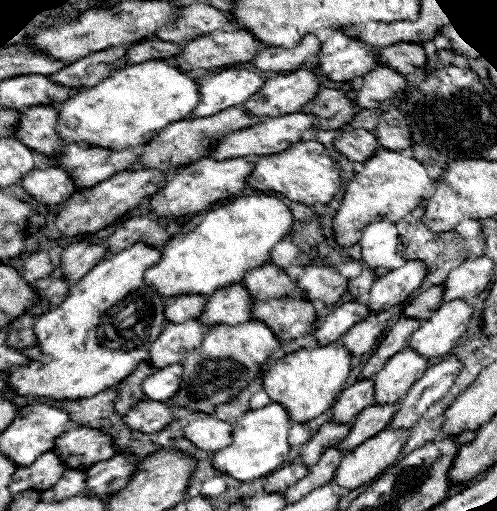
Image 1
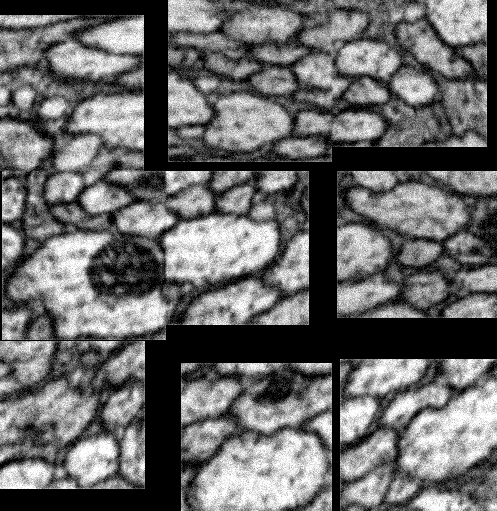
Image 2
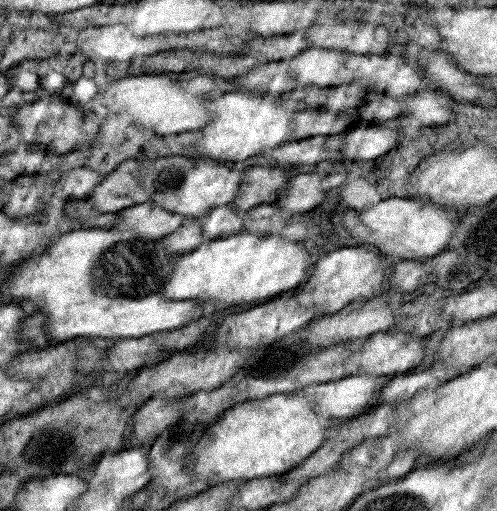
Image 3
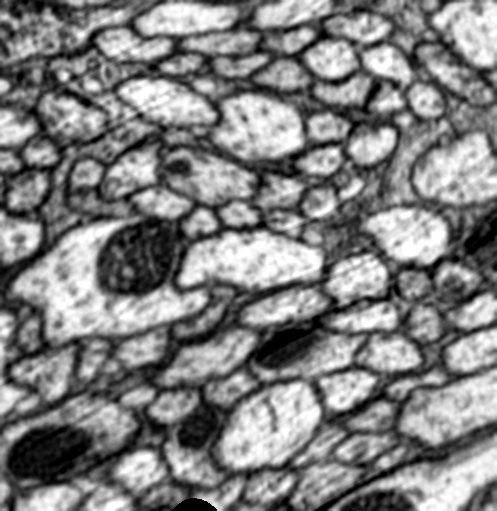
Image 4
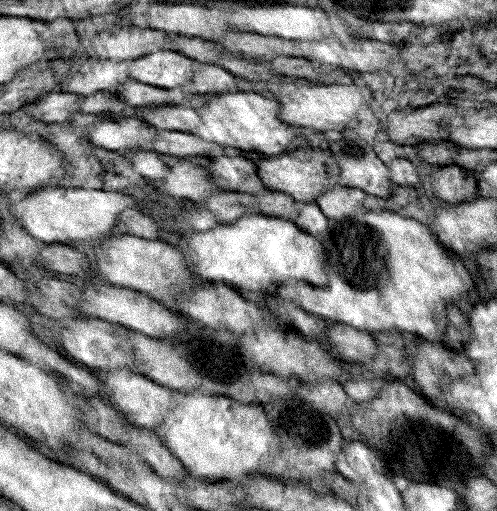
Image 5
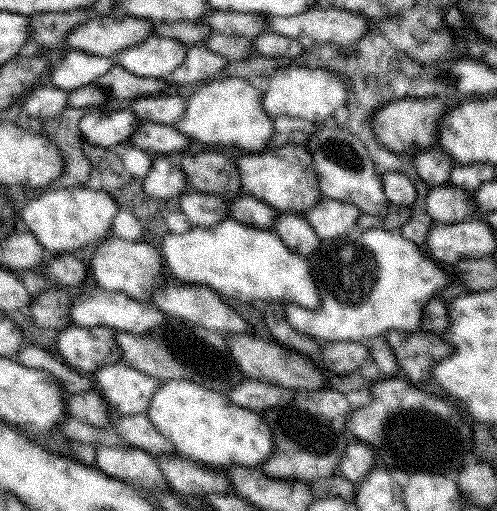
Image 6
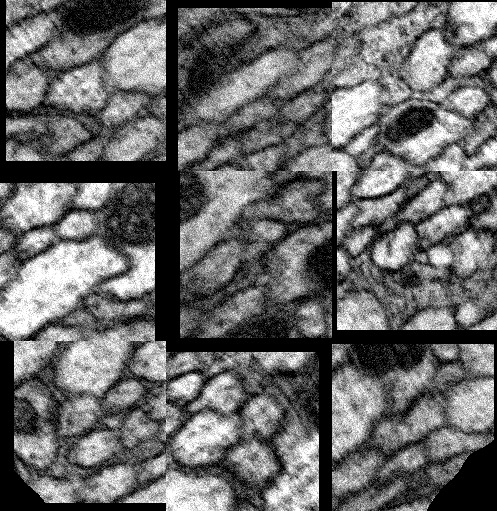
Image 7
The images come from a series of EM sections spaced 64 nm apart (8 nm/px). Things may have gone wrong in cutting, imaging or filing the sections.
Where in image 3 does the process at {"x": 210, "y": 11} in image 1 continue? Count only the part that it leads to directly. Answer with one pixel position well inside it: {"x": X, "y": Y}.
{"x": 370, "y": 457}

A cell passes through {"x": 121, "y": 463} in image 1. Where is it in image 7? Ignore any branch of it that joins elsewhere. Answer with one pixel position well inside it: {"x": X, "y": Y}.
{"x": 474, "y": 61}

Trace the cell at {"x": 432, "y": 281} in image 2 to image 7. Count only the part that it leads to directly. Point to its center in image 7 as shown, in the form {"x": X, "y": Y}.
{"x": 138, "y": 426}

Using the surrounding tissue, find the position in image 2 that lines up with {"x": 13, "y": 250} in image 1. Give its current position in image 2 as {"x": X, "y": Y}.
{"x": 52, "y": 388}

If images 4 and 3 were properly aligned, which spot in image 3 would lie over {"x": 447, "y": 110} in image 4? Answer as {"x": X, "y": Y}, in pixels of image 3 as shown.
{"x": 461, "y": 116}

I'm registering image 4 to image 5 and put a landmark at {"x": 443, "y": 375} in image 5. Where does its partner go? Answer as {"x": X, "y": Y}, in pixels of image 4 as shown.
{"x": 45, "y": 377}

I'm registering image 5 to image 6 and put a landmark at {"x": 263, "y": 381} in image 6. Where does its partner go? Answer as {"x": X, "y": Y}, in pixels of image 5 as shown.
{"x": 262, "y": 369}

